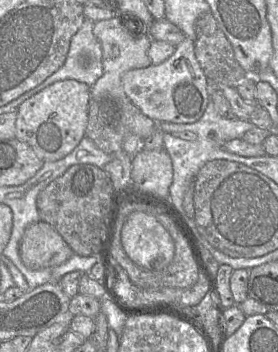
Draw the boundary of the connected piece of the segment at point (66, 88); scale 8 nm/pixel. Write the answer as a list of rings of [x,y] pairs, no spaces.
[[[66,79],[52,83],[25,100],[17,109],[16,138],[29,144],[44,162],[68,155],[85,136],[90,88],[83,82]]]

